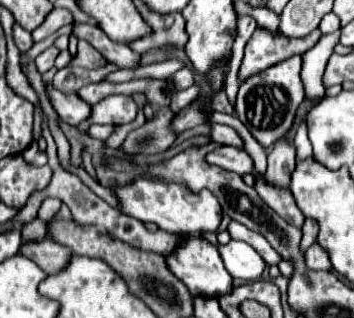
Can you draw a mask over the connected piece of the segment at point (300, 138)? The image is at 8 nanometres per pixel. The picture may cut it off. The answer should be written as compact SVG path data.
M307 119L301 121L301 125L297 127L295 133L295 147L297 147L297 159L307 159L311 157L311 141L307 137Z

